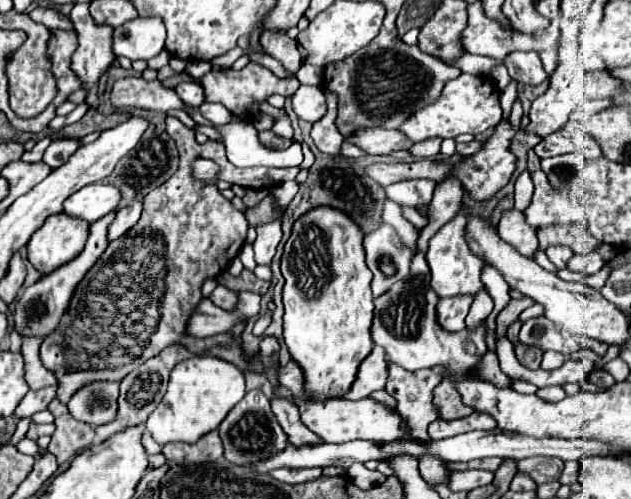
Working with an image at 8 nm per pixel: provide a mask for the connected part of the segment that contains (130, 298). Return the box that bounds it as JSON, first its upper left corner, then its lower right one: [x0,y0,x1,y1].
[39,117,299,405]

